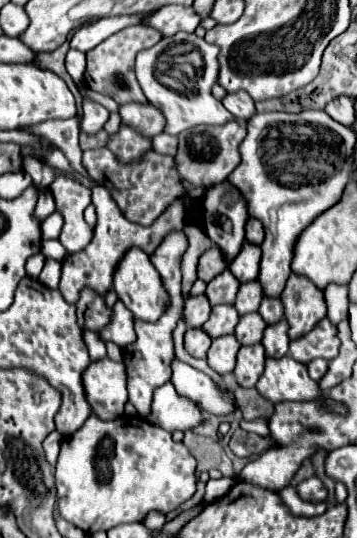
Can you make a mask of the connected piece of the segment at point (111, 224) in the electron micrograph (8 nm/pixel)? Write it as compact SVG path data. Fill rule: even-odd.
M93 187L93 205L97 211L95 235L93 235L93 241L81 253L67 255L67 259L63 261L63 271L61 271L61 281L59 281L59 291L63 293L63 297L67 297L67 301L75 303L79 299L79 291L83 287L93 287L97 293L105 295L111 287L113 271L115 271L119 259L123 257L123 253L133 245L141 247L145 253L153 253L157 249L157 245L163 241L163 237L167 237L171 231L183 228L185 207L188 211L192 203L193 199L188 197L185 198L184 204L183 199L176 199L149 227L143 227L143 225L137 225L137 223L131 223L129 219L125 219L123 213L119 211L119 207L113 203L113 199L107 195L107 191L103 187Z

